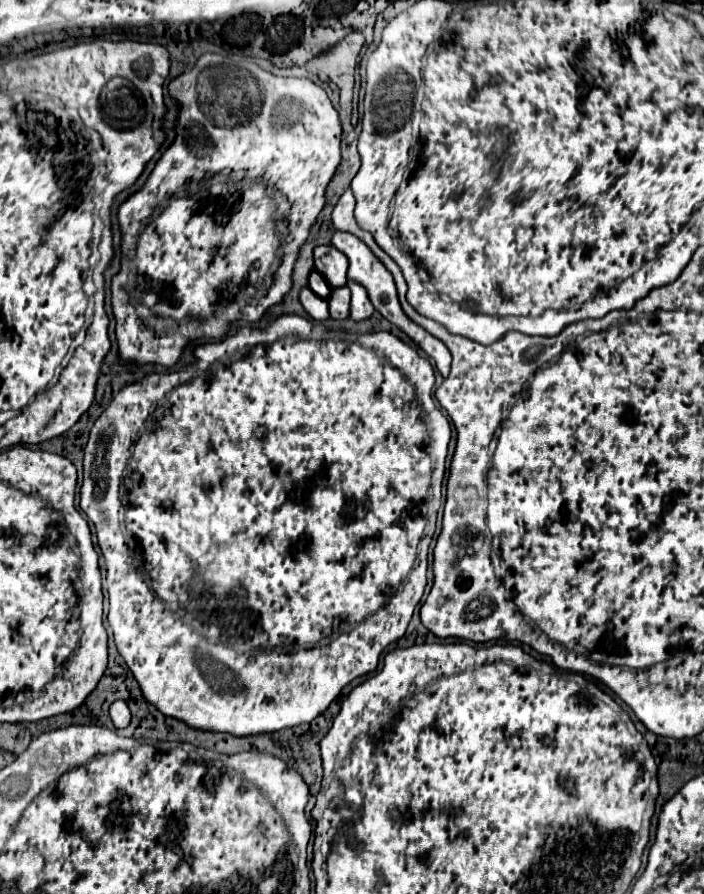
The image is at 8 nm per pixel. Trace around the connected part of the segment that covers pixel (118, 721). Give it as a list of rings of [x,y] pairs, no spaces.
[[[117,700],[111,704],[111,720],[115,728],[127,728],[131,722],[131,712],[125,700]]]

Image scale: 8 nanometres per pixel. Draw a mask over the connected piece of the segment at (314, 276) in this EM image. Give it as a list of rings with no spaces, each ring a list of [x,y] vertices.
[[[311,270],[311,274],[309,274],[309,288],[311,288],[317,296],[321,296],[321,298],[327,298],[329,292],[331,292],[329,284],[325,282],[325,278],[323,278],[317,270]]]

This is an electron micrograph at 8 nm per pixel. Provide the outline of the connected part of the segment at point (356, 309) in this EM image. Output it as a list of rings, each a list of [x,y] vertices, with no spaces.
[[[347,280],[347,288],[351,290],[351,308],[349,308],[349,316],[353,320],[365,320],[373,314],[373,304],[367,296],[367,292],[363,292],[361,284],[355,284],[355,280]]]

